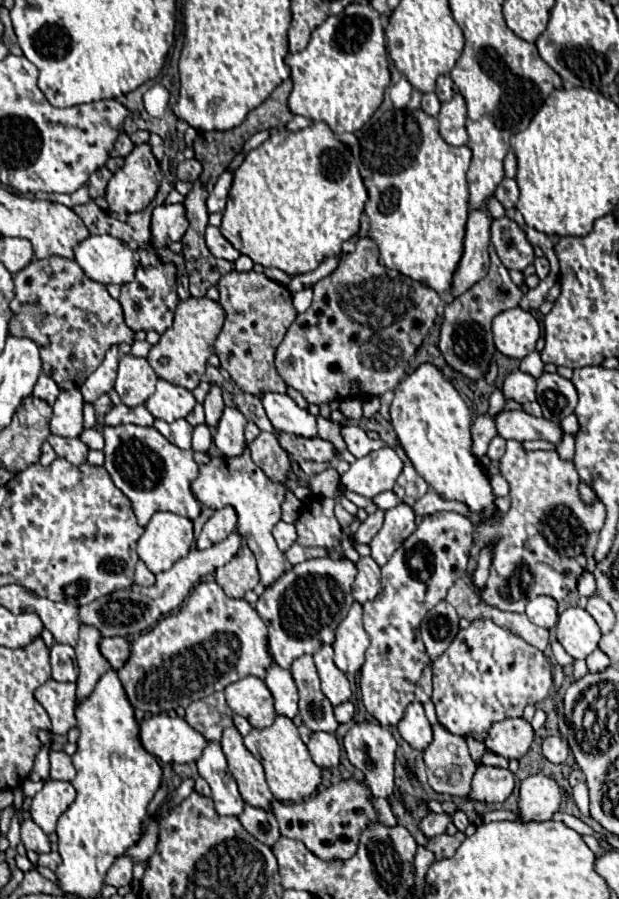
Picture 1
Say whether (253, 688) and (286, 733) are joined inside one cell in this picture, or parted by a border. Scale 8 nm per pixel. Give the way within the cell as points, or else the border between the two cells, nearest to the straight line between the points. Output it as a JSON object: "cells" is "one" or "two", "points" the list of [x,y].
{"cells":"two","points":[[253,728],[265,729],[266,727],[270,727],[270,725],[272,725],[272,723],[274,723],[274,721],[276,720],[277,716]]}

